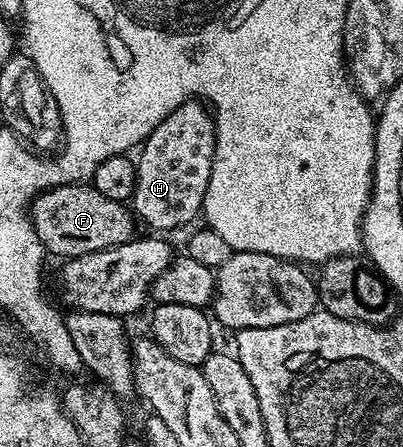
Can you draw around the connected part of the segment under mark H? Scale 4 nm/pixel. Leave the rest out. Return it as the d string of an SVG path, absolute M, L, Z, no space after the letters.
M187 105L182 109L175 111L172 113L172 115L167 117L165 121L163 121L161 125L157 127L157 129L153 129L153 133L148 137L146 143L142 144L141 150L138 152L140 155L139 159L137 158L137 166L135 169L135 194L133 196L133 204L135 203L135 209L133 207L133 211L136 216L139 214L140 217L143 218L153 230L155 230L152 231L155 233L167 233L163 231L171 231L174 229L174 227L183 227L186 225L186 223L193 222L195 218L198 220L203 210L203 202L205 201L207 186L209 185L209 181L213 178L211 166L215 160L215 127L214 124L208 119L208 116L206 119L206 117L203 116L197 108L191 106L195 105Z

